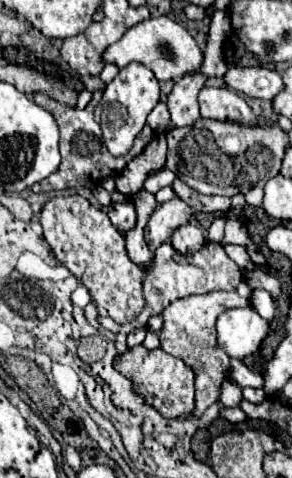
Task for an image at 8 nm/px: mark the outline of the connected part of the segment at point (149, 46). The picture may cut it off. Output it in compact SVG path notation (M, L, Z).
M157 16L143 20L141 24L135 24L133 28L127 28L125 36L117 40L117 44L111 44L101 54L105 64L115 64L117 68L123 68L131 62L139 62L145 68L149 68L159 82L181 78L189 72L197 72L203 62L203 52L199 50L197 42L191 38L191 34L177 22L173 22L167 16Z

